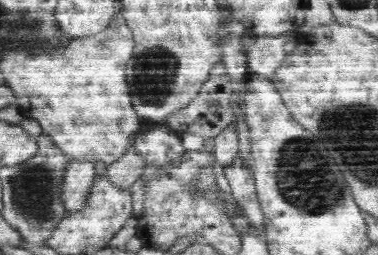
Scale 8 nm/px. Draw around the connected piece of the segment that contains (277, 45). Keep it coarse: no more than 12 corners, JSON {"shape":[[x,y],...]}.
{"shape":[[292,35],[251,37],[249,69],[269,78],[285,61]]}

